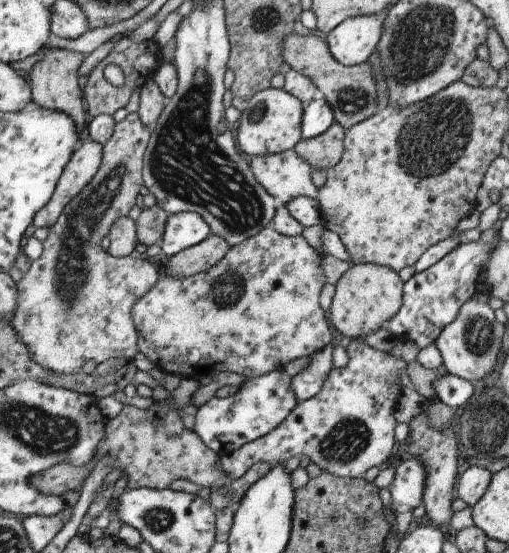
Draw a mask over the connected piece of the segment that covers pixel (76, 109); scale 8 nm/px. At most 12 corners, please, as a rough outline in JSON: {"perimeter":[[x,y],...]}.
{"perimeter":[[40,52],[30,70],[31,101],[86,126],[85,54]]}

